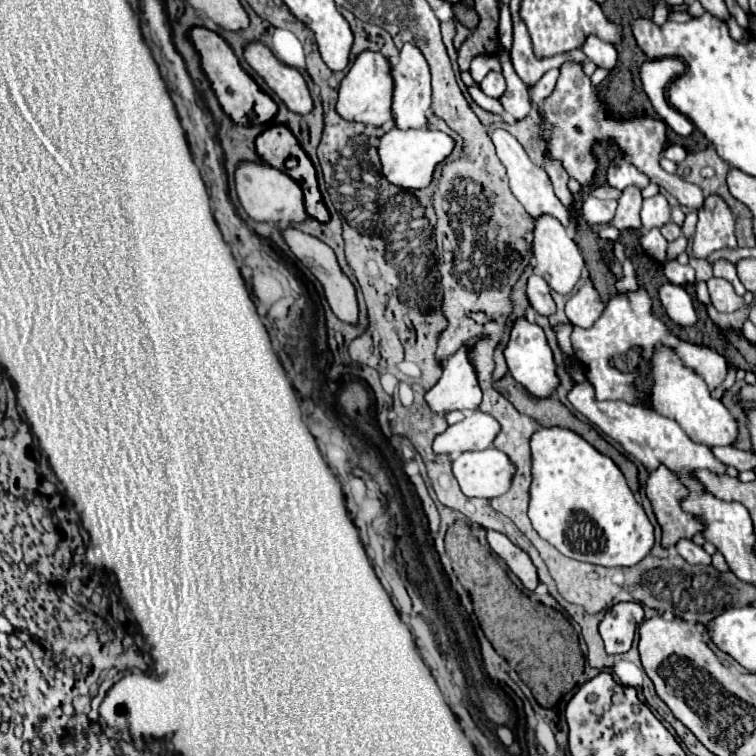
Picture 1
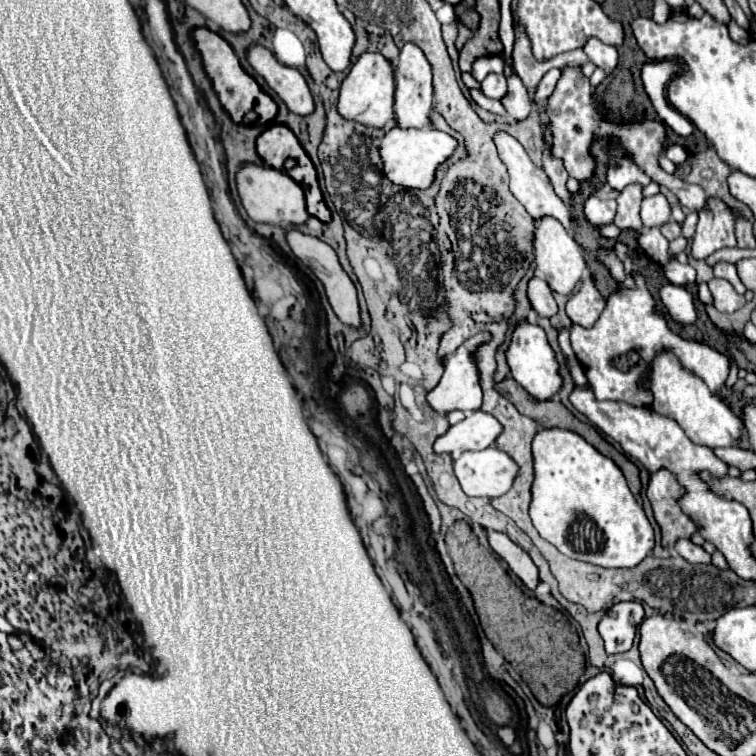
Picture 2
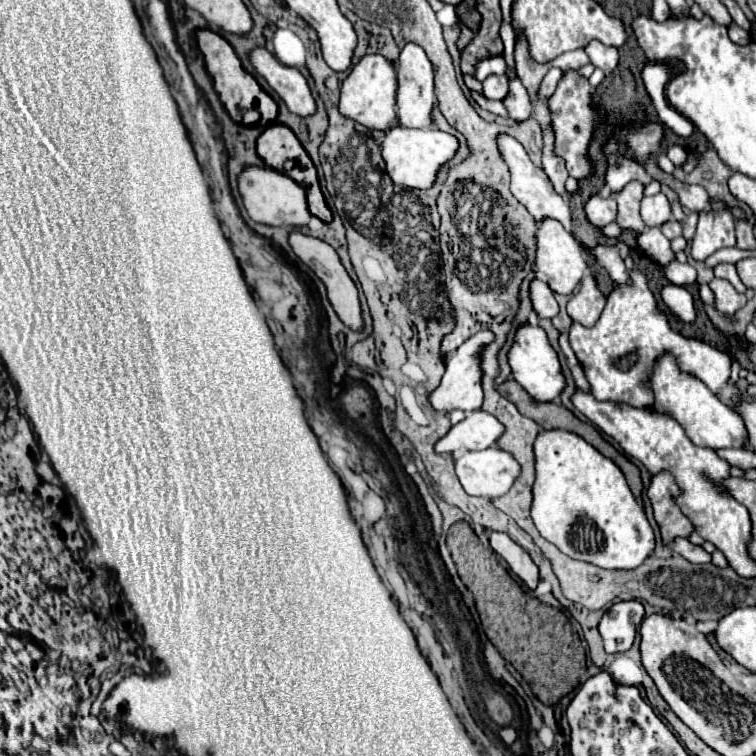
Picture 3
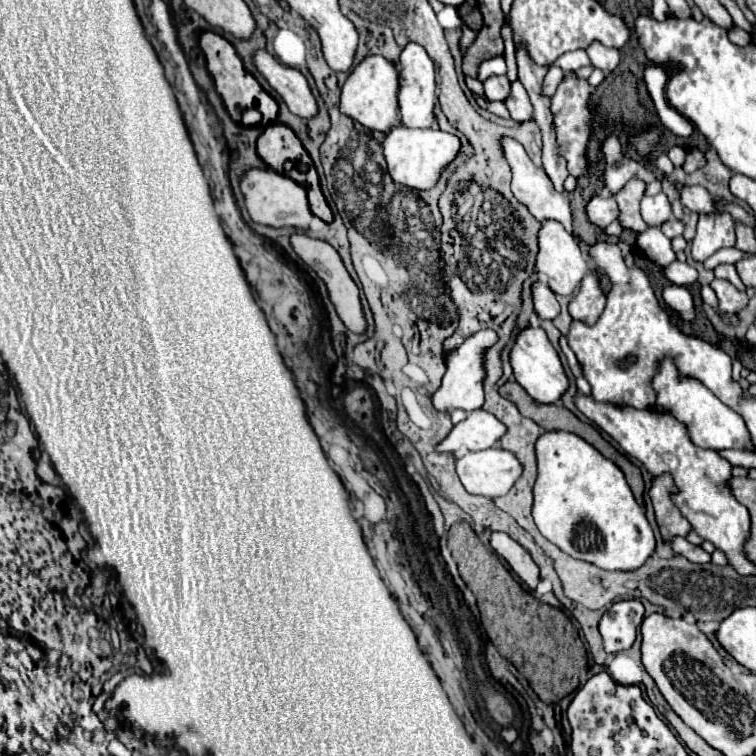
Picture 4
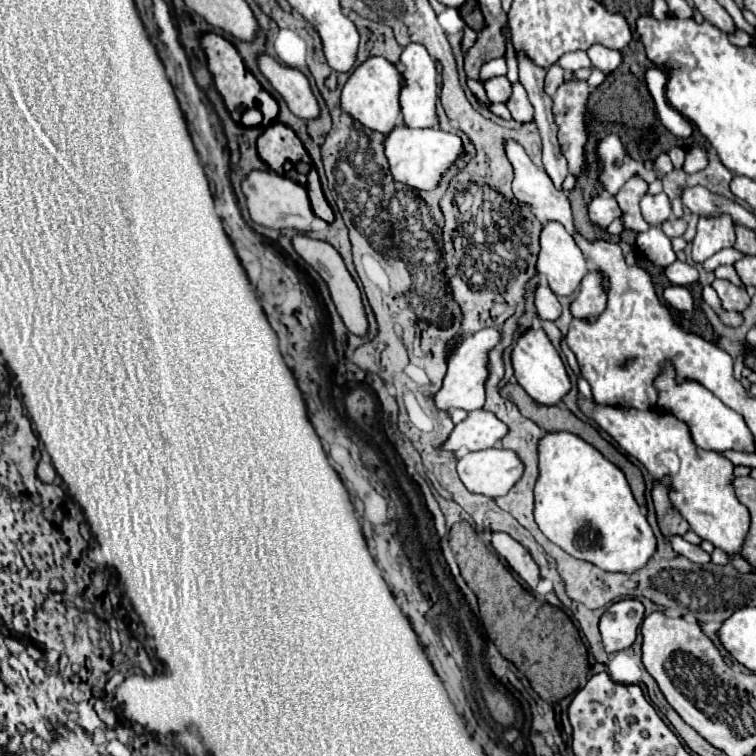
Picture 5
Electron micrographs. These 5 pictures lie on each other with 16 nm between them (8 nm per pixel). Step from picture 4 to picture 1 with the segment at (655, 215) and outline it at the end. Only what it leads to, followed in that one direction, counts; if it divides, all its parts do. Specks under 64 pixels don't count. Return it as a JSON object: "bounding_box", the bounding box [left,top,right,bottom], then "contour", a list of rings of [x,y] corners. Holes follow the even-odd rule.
{"bounding_box":[646,194,670,228],"contour":[[[662,194],[646,198],[646,228],[660,228],[670,222],[670,206]]]}

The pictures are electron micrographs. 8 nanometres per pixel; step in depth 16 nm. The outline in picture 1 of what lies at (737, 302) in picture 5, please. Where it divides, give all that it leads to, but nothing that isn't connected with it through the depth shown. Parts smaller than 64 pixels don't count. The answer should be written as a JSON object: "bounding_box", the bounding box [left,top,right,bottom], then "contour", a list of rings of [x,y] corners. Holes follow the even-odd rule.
{"bounding_box":[708,278,744,312],"contour":[[[712,278],[712,280],[708,280],[708,290],[712,296],[712,306],[718,312],[734,312],[744,306],[744,298],[734,292],[734,288],[728,280]]]}

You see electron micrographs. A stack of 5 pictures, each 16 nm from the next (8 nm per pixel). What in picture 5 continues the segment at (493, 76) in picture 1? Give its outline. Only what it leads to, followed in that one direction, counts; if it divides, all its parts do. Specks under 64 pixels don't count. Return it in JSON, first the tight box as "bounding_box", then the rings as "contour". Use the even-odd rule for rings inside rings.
{"bounding_box":[486,76,512,104],"contour":[[[500,76],[500,78],[490,78],[486,82],[486,94],[492,102],[502,102],[506,104],[508,102],[508,96],[512,94],[512,84],[508,82],[506,76]]]}

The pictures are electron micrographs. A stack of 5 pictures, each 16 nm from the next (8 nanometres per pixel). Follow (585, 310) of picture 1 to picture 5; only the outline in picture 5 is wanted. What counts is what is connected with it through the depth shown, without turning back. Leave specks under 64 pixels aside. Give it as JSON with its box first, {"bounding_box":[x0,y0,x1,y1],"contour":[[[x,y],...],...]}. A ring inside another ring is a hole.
{"bounding_box":[572,270,608,318],"contour":[[[590,270],[580,284],[578,296],[572,302],[572,314],[576,318],[596,318],[600,312],[604,312],[608,294],[602,286],[604,276],[600,270]]]}

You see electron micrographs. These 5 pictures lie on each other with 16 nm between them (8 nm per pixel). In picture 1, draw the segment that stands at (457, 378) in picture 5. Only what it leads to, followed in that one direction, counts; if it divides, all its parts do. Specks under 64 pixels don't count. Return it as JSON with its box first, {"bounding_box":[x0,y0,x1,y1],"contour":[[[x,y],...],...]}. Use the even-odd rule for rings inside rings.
{"bounding_box":[426,336,484,414],"contour":[[[474,336],[448,360],[444,360],[444,374],[438,384],[426,392],[428,406],[438,414],[452,410],[476,410],[482,402],[476,368],[468,356],[468,348],[474,348],[484,336]]]}

